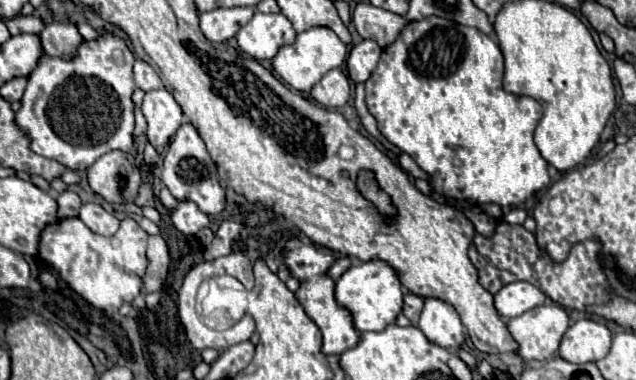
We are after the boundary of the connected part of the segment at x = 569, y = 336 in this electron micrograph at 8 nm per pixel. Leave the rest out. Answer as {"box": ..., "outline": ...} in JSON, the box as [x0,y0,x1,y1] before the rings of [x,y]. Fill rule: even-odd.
{"box":[558,319,612,363],"outline":[[[580,319],[564,333],[558,353],[570,363],[588,363],[602,359],[610,351],[610,343],[612,333],[606,325],[592,319]]]}

